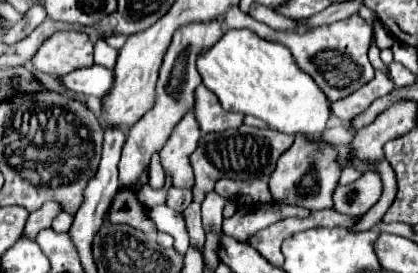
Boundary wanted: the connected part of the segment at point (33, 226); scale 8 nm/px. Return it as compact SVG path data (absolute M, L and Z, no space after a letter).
M53 202L43 204L37 212L33 212L33 214L29 216L27 226L25 226L25 232L23 232L23 234L25 234L27 238L35 238L41 230L45 230L45 228L49 228L49 226L51 226L53 218L55 218L59 212L63 212L61 204L53 204Z

